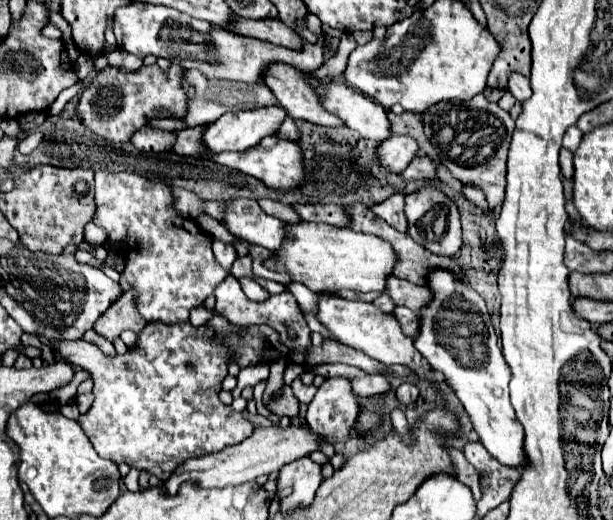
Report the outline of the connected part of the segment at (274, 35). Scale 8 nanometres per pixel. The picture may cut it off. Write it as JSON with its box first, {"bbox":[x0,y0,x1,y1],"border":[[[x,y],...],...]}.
{"bbox":[231,17,303,49],"border":[[[235,17],[235,27],[231,27],[235,33],[243,33],[247,37],[255,37],[261,41],[271,41],[273,45],[283,45],[287,49],[301,49],[303,39],[291,31],[281,19],[243,19]]]}

